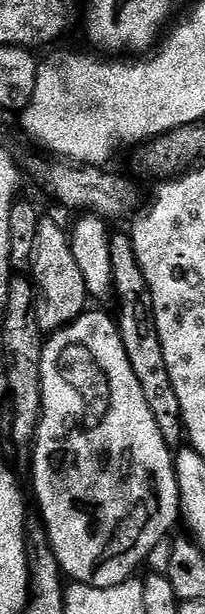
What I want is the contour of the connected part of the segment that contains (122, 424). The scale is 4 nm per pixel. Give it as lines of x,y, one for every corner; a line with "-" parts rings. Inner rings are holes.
85,311
73,323
50,334
43,346
43,358
41,359
43,414
33,442
35,462
31,465
31,473
35,476
35,497
39,500
40,511
43,512
41,524
47,531
47,538
64,574
72,582
108,589
130,581
138,574
135,572
145,565
157,547
157,543
168,540
167,532
174,527
175,520
177,522
180,520
181,510
179,508
179,480
175,474
172,446
165,443
157,427
157,419
153,419
153,411
149,411
149,403
145,403
145,391
141,391
141,383
137,383
137,375
133,375
133,367
129,363
129,355
125,351
125,343
119,334
116,318
106,317
103,313
91,312

